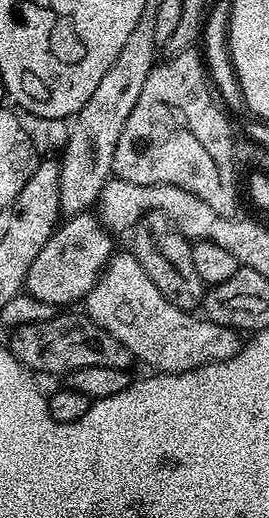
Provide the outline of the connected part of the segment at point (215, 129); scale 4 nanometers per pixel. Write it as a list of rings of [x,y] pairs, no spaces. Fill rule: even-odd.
[[[195,48],[169,56],[169,61],[156,63],[142,86],[142,93],[122,127],[118,139],[117,150],[114,151],[112,171],[115,176],[126,179],[130,183],[143,185],[173,185],[182,187],[182,191],[190,191],[202,199],[206,199],[209,207],[214,207],[218,215],[233,216],[236,209],[236,169],[234,164],[234,136],[228,126],[225,110],[218,104],[213,90],[210,88],[210,77],[206,72],[206,61],[196,54]],[[202,133],[212,133],[206,137],[194,137]]]

